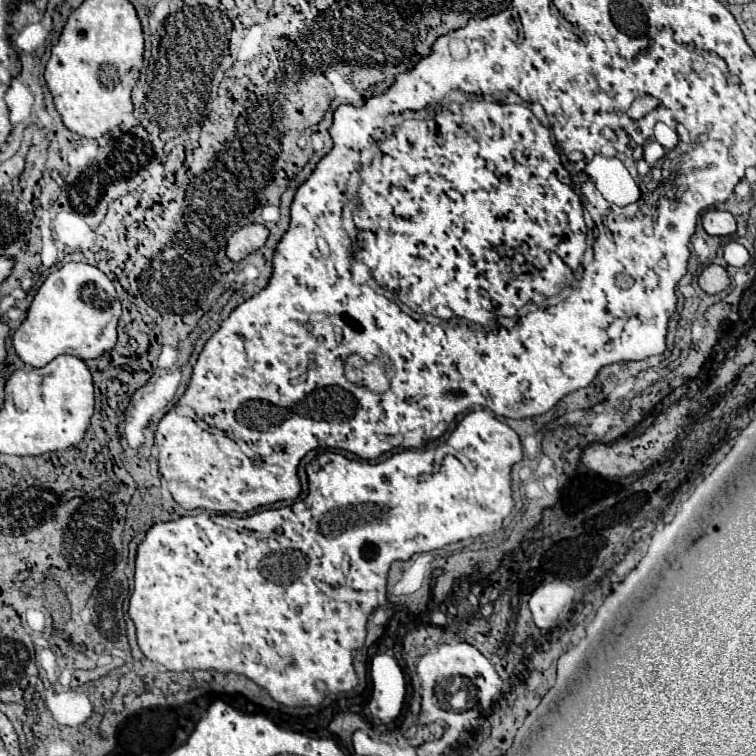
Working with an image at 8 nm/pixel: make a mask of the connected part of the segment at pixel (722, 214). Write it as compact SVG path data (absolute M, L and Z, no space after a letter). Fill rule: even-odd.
M711 209L703 215L703 227L709 235L733 235L735 233L735 217L729 211Z

